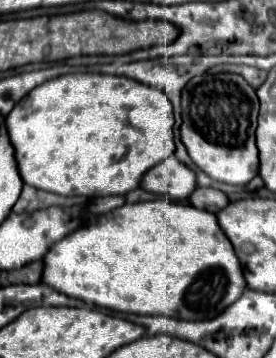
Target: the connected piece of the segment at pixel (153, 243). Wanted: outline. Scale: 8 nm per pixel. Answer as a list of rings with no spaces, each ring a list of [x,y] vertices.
[[[162,197],[156,201],[144,201],[144,203],[126,203],[106,215],[96,217],[96,221],[88,227],[80,227],[78,231],[74,231],[72,235],[64,237],[62,241],[54,243],[50,247],[50,251],[44,257],[44,273],[42,273],[42,281],[48,283],[50,287],[54,287],[60,293],[66,293],[70,297],[82,299],[86,303],[98,305],[98,307],[106,307],[106,309],[114,309],[114,311],[122,311],[122,313],[136,313],[136,315],[168,315],[174,319],[212,319],[218,313],[222,313],[226,307],[230,307],[230,303],[234,303],[246,289],[246,279],[240,267],[240,261],[234,253],[234,247],[230,243],[230,239],[226,237],[226,233],[222,231],[222,227],[218,225],[216,215],[196,209],[188,203],[180,203],[180,201],[172,201],[170,197]]]

